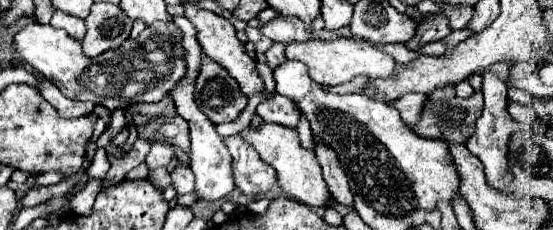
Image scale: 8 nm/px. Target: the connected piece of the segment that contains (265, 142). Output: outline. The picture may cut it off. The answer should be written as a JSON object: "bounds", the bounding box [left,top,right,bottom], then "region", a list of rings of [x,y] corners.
{"bounds":[240,123,334,209],"region":[[[262,123],[258,131],[244,129],[240,135],[246,143],[250,143],[260,153],[262,161],[266,161],[268,165],[272,165],[276,169],[278,185],[284,187],[284,193],[288,193],[288,195],[296,197],[300,203],[306,203],[306,205],[316,207],[316,209],[328,209],[330,207],[330,201],[334,201],[334,199],[330,197],[328,185],[322,177],[322,167],[318,165],[312,149],[302,147],[296,129],[282,127],[278,123]]]}

